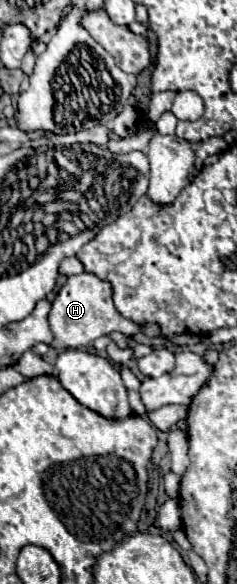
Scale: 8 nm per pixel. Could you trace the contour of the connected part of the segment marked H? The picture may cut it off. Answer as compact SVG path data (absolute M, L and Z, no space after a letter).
M81 273L81 275L67 277L67 281L57 291L57 295L51 303L49 327L51 327L51 333L53 333L53 341L49 343L49 347L57 349L57 351L89 347L97 337L109 335L113 331L119 331L119 333L125 333L125 335L143 333L147 337L159 337L161 335L157 325L137 325L137 323L121 317L121 313L117 313L117 309L113 305L109 283L101 281L99 277L93 277L91 273Z

